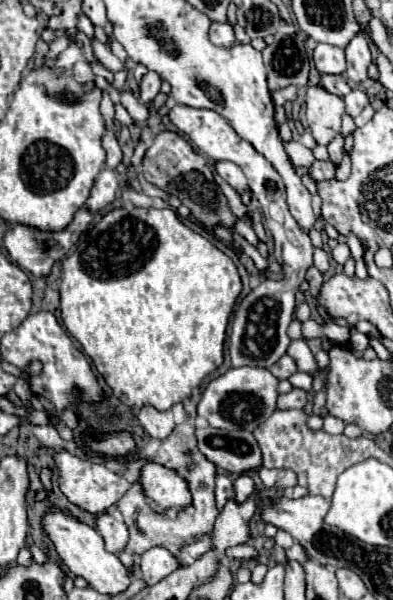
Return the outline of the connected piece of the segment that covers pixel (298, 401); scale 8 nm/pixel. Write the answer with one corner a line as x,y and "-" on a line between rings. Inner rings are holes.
293,388
289,394
281,394
279,400
277,400
277,408
305,408
307,404
307,392
305,390
299,390
299,388

